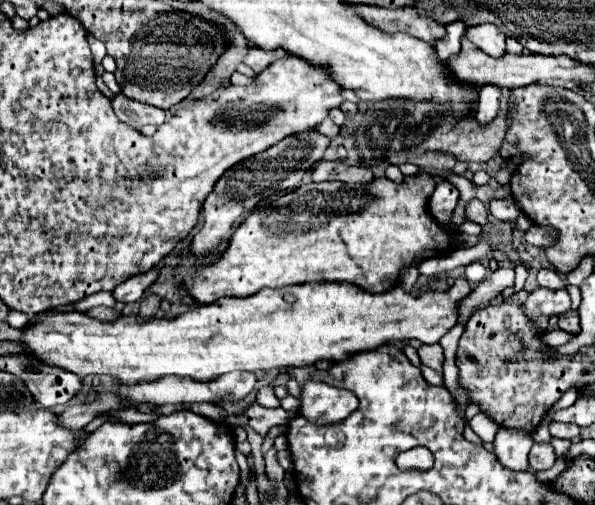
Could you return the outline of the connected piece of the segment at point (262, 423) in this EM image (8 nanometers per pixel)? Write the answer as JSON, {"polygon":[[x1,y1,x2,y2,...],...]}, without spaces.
{"polygon":[[258,403,250,405,246,411,237,413,236,418,240,424,247,422,254,431,258,431,262,437,268,435,268,431,276,425,282,425,282,423,289,422,292,415,288,411,284,411,282,407,274,407,274,409,268,409,268,407,262,407]]}

